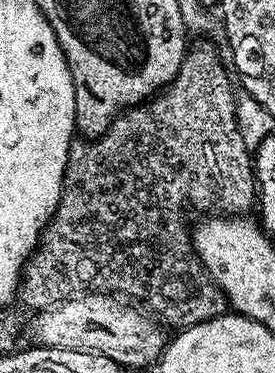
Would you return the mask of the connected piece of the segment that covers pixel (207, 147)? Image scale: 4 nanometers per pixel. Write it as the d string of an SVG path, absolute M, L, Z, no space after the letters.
M196 46L189 47L184 61L182 62L182 66L178 70L178 74L176 75L176 79L171 80L169 82L168 87L157 92L155 96L152 97L151 100L145 100L143 104L137 104L135 108L126 108L123 112L120 113L119 116L116 117L115 120L112 121L110 127L104 131L103 134L97 136L95 138L84 138L81 139L79 142L73 143L72 149L68 152L68 165L66 166L66 170L64 171L64 192L60 196L60 204L56 207L56 213L52 216L51 220L48 221L48 227L44 229L44 235L40 238L40 243L36 245L36 251L32 253L31 256L28 258L27 264L24 265L24 274L20 281L20 286L18 289L18 296L19 299L22 301L25 300L26 303L29 304L32 308L41 308L41 310L47 309L49 306L55 306L60 303L61 300L71 297L73 294L80 294L83 293L85 290L95 290L97 293L100 294L108 294L115 290L117 293L120 292L129 292L132 296L144 296L148 292L148 288L160 288L160 316L159 319L163 321L165 325L169 329L172 327L172 330L179 330L182 328L189 328L190 326L194 326L198 322L206 322L207 320L212 320L215 316L223 316L226 312L226 301L224 298L224 293L220 291L220 288L214 281L208 277L207 272L204 271L203 267L197 266L195 263L188 264L184 268L184 259L187 256L191 257L193 255L194 249L192 247L192 242L190 239L190 224L188 228L188 211L192 212L204 212L200 214L208 214L213 211L212 208L215 204L220 204L219 211L223 213L225 216L239 216L241 214L248 214L251 210L253 211L254 205L257 203L258 200L258 185L256 182L256 174L254 171L254 156L253 153L248 148L246 142L243 141L242 134L240 133L240 128L236 123L236 105L238 101L237 93L232 93L232 82L234 86L234 80L230 77L229 69L224 69L224 64L220 61L220 56L218 53L215 52L212 48L196 48Z

